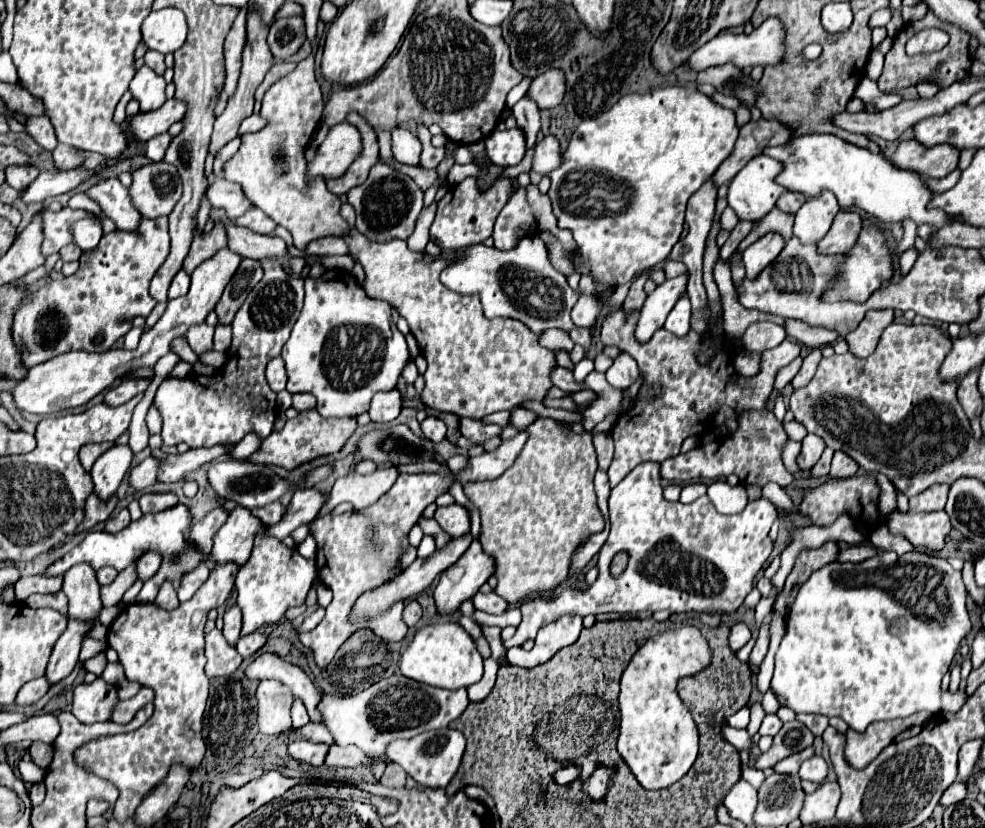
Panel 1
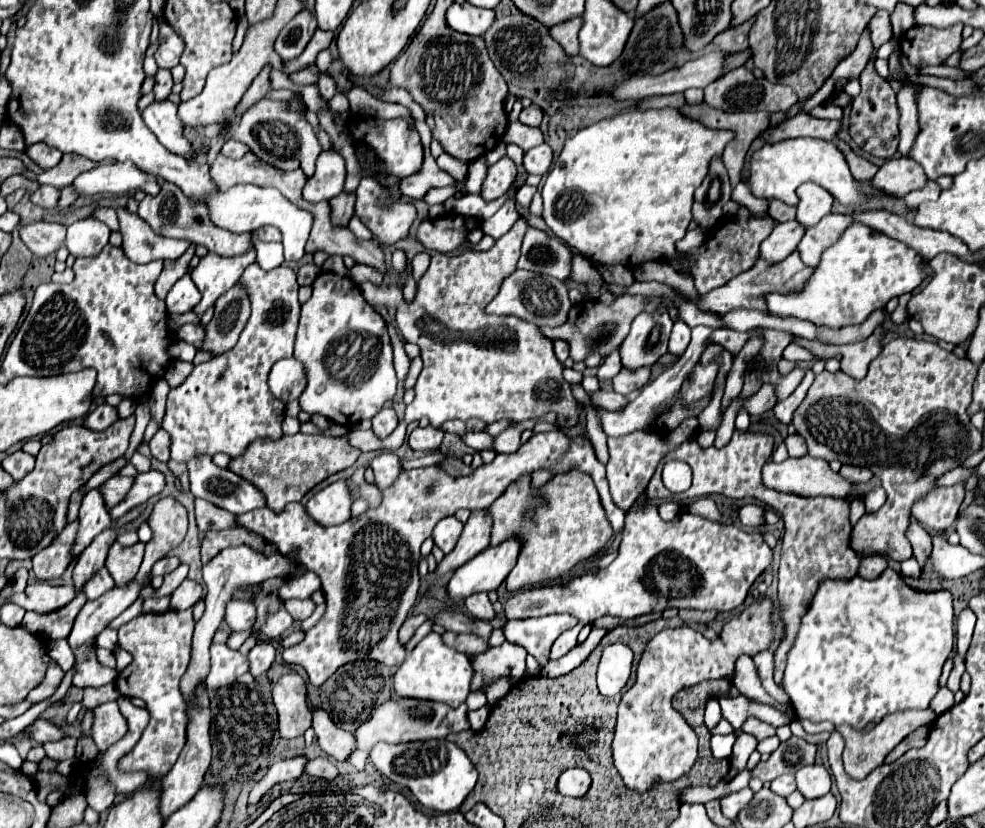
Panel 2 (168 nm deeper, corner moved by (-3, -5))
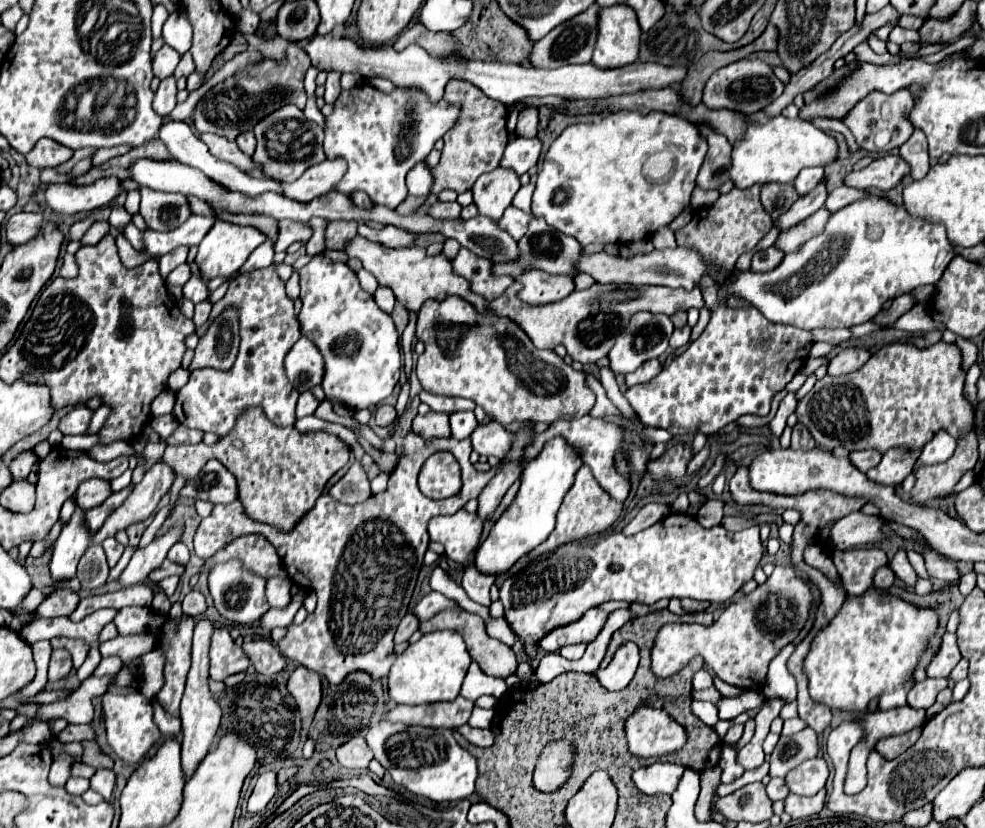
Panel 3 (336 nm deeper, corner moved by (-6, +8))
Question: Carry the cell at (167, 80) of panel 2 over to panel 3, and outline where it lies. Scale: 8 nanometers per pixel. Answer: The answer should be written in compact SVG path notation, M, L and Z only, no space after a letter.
M171 75L171 77L165 77L165 79L161 81L161 85L159 85L159 89L157 89L157 93L155 93L155 101L153 101L153 107L155 107L155 111L157 111L161 117L169 115L169 113L173 111L173 107L177 105L175 95L177 95L175 77L173 77L173 75Z

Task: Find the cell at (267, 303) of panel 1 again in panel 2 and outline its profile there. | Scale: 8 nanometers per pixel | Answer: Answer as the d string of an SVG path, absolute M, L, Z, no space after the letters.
M258 264L248 266L240 276L250 304L252 316L240 334L238 344L220 358L198 364L186 382L168 394L162 428L172 438L172 460L186 462L196 454L214 456L224 452L238 456L248 442L256 438L278 440L282 436L284 404L276 400L268 388L268 372L274 362L292 356L294 336L300 318L296 274L288 266L264 272Z

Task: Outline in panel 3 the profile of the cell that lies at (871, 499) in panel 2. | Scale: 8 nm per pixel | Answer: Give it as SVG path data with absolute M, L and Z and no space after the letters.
M939 431L939 433L925 445L921 455L914 464L913 472L919 468L919 466L945 462L953 455L956 449L956 440L948 435L946 431Z

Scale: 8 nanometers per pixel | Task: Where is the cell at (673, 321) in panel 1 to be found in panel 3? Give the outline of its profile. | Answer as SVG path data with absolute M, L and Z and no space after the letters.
M685 325L685 327L681 327L681 329L675 329L673 335L669 337L669 345L671 345L671 349L679 349L679 347L687 345L689 337L691 337L691 327L689 327L689 325Z

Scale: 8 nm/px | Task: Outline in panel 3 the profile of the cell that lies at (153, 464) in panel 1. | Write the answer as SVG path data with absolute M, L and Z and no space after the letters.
M99 479L83 481L83 485L79 485L79 489L75 491L77 505L83 509L93 509L101 505L109 495L111 495L111 483Z

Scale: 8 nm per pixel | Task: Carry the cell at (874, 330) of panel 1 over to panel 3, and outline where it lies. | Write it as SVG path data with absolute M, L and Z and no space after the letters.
M847 347L841 349L831 361L829 361L829 375L845 375L851 371L857 371L863 363L867 363L867 359L871 357L871 353L865 347Z

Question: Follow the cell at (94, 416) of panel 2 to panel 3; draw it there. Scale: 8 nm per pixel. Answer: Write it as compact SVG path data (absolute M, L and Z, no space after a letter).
M79 405L75 409L71 409L59 423L59 431L63 435L79 435L85 433L91 425L91 417L93 417L93 409L89 409L87 405Z

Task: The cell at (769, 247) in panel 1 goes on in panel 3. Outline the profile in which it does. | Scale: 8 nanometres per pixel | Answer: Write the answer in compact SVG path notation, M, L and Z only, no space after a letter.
M821 183L821 185L817 185L809 195L799 197L799 199L793 203L793 207L791 207L787 213L783 213L783 217L779 217L779 221L777 221L779 231L791 229L791 227L797 225L799 221L807 219L811 213L819 211L819 209L823 207L825 199L827 199L827 191L825 191L825 183Z

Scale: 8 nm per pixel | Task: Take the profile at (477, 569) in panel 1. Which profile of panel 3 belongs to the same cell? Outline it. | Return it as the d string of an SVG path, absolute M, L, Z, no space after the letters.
M561 437L551 439L543 447L543 451L521 473L521 487L517 497L507 507L507 511L499 517L499 521L493 525L489 537L475 551L475 567L479 567L481 573L499 575L509 571L517 559L527 555L531 549L535 549L539 543L543 543L549 537L549 533L555 527L555 513L565 493L573 485L575 471L581 465L583 463L579 455L575 455L575 451Z

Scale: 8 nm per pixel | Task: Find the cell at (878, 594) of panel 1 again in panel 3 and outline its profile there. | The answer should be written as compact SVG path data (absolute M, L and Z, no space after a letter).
M879 587L867 589L861 595L847 595L837 615L815 633L811 649L803 659L803 675L809 683L809 695L813 701L827 705L829 709L863 713L871 699L879 699L879 709L893 709L907 703L907 693L915 685L913 673L929 649L929 641L937 635L939 611L935 607L919 607L901 597L891 595Z

